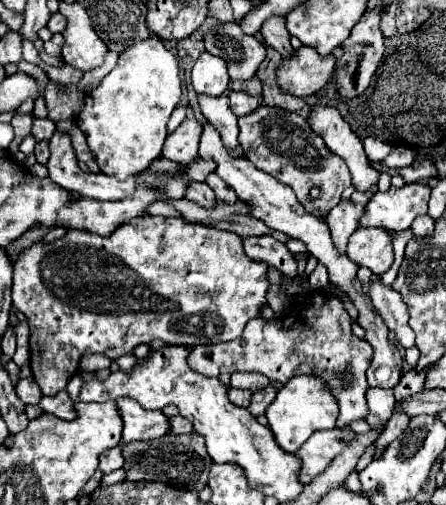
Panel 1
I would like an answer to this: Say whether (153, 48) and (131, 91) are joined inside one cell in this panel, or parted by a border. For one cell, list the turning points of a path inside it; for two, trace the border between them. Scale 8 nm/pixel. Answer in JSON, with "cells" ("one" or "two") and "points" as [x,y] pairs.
{"cells":"one","points":[[143,70]]}

